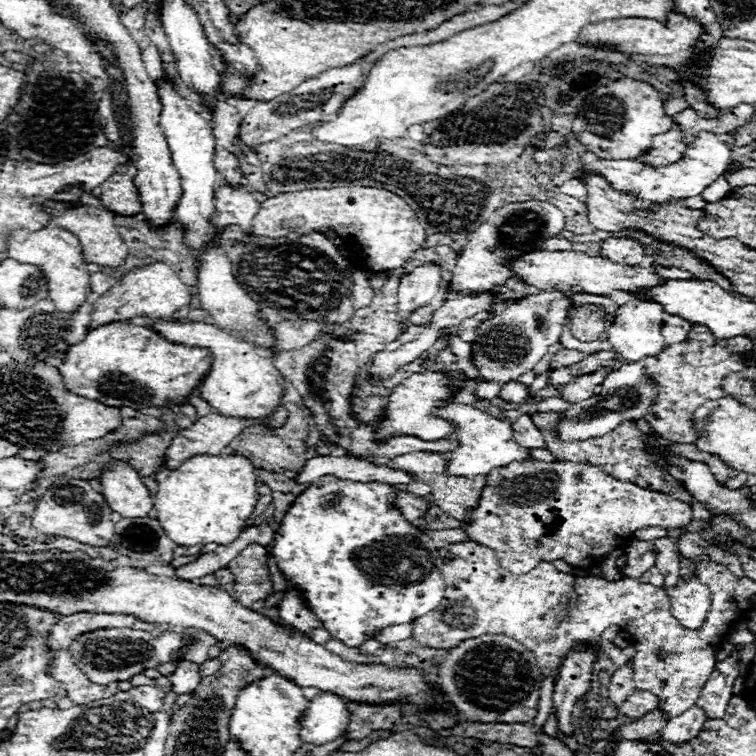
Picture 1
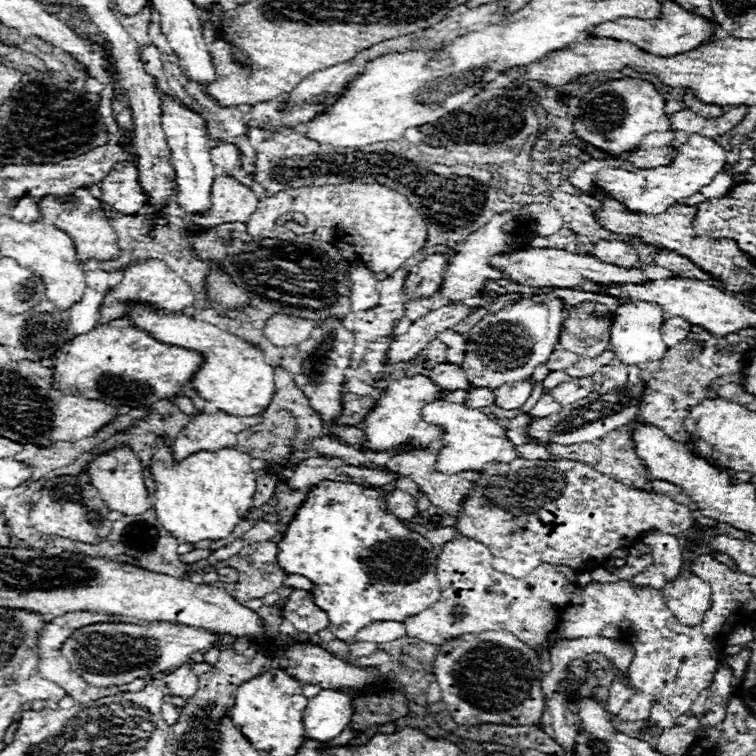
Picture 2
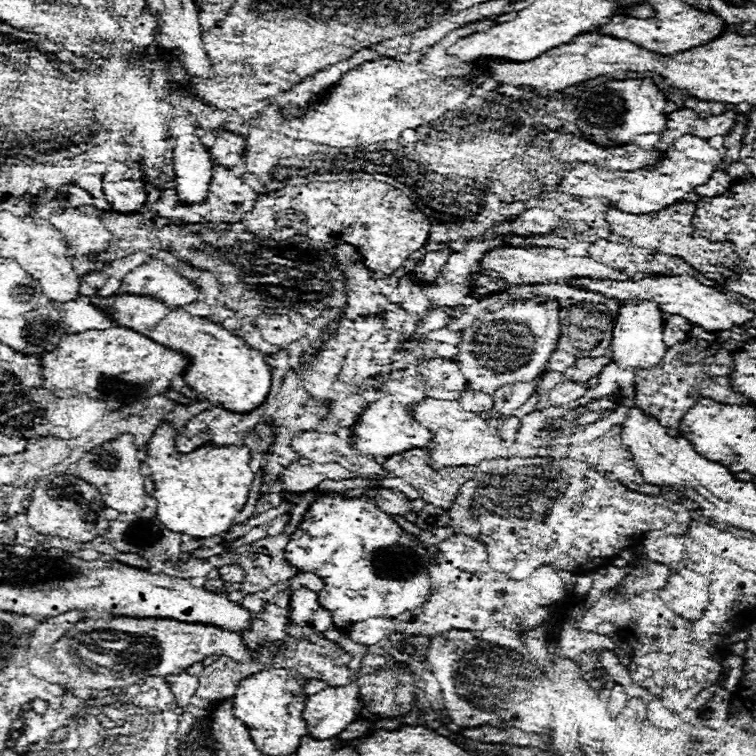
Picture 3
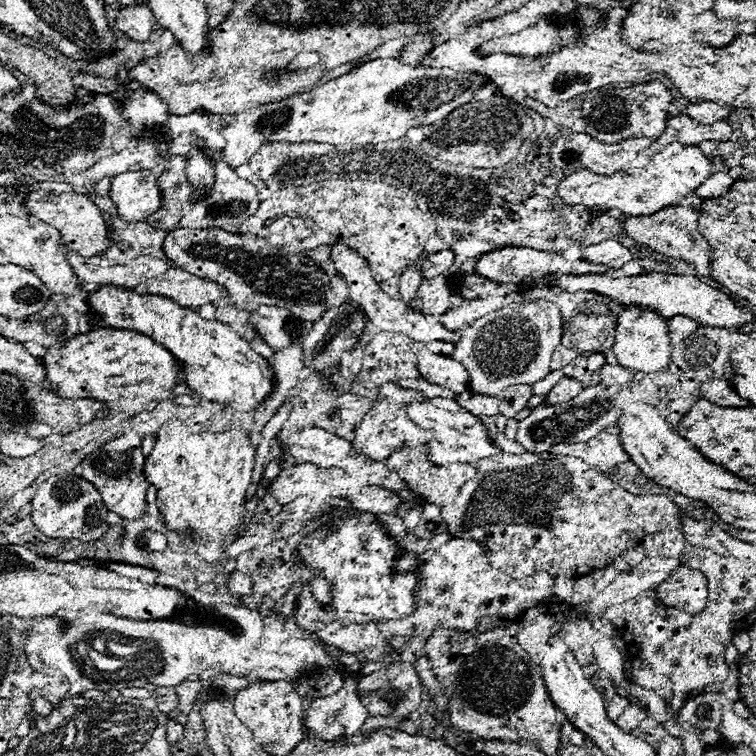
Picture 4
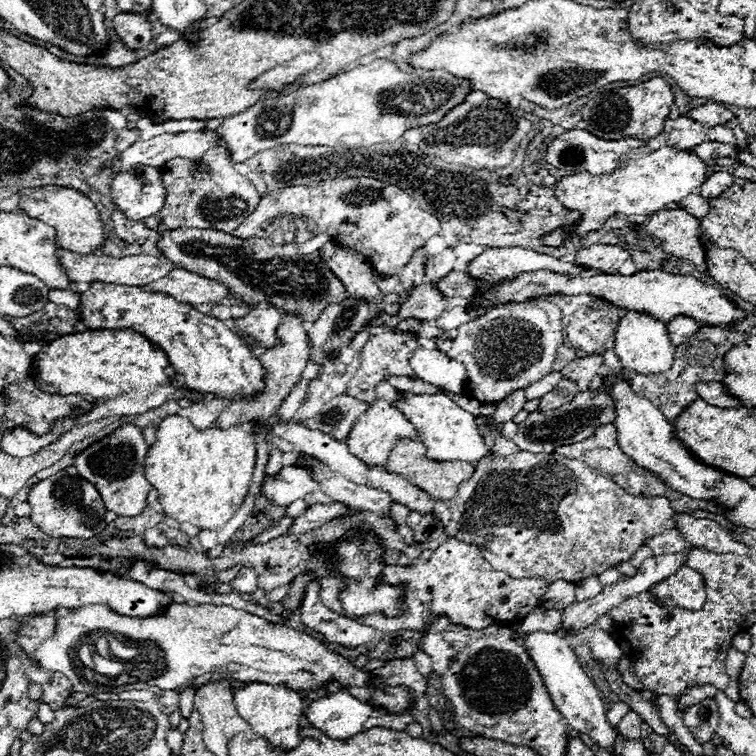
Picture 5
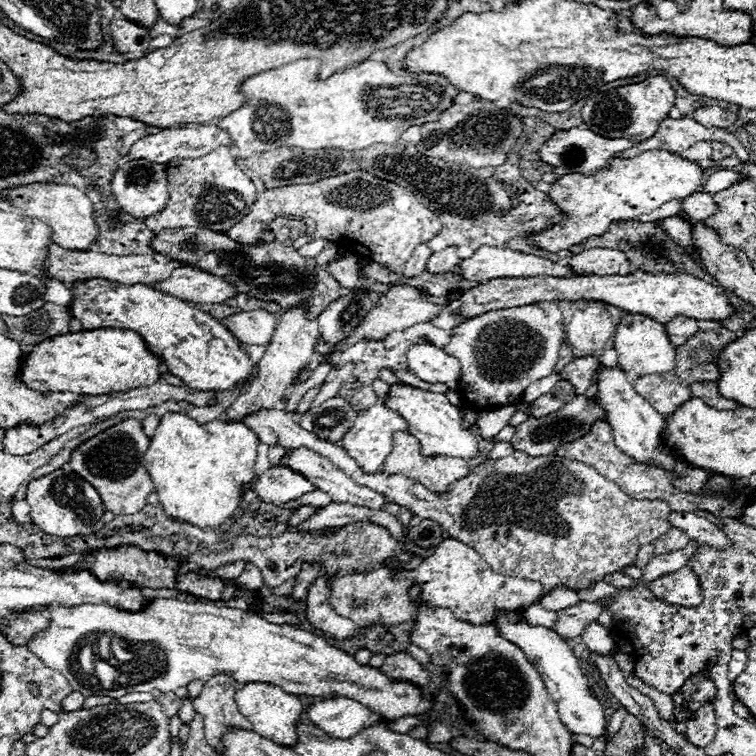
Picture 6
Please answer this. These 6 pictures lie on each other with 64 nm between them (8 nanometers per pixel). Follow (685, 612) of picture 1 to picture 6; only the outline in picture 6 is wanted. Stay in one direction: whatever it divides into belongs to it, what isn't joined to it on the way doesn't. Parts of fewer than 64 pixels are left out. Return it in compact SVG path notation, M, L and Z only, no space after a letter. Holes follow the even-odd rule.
M680 568L680 572L660 576L660 580L654 580L648 588L658 600L668 604L698 606L702 602L702 588L692 568Z

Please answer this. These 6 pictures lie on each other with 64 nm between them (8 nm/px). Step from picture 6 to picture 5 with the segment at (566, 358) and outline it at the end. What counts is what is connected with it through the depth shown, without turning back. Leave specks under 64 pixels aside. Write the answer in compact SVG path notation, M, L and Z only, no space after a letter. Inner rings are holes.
M562 344L562 346L558 348L558 356L556 356L556 366L554 366L554 370L556 370L556 372L560 372L560 370L562 370L566 364L570 364L574 358L576 358L574 350L572 350L570 346Z

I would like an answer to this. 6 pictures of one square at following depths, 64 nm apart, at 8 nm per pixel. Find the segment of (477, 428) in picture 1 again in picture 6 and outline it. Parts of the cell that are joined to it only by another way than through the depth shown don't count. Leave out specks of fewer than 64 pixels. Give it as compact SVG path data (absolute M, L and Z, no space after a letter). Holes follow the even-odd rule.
M390 384L384 404L406 420L408 432L420 442L422 454L426 454L426 456L446 454L446 456L464 458L464 460L478 456L478 442L476 442L472 430L464 430L460 426L460 418L462 418L460 408L452 406L444 394L426 392L426 390L408 386L408 384Z

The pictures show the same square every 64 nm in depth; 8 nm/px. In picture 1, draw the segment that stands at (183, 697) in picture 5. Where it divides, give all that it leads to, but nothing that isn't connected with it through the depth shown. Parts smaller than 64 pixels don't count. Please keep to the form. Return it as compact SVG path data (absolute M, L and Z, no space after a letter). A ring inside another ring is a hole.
M180 660L176 672L170 676L170 682L172 682L172 692L176 692L176 694L194 692L196 686L200 684L198 664L188 662L188 660Z

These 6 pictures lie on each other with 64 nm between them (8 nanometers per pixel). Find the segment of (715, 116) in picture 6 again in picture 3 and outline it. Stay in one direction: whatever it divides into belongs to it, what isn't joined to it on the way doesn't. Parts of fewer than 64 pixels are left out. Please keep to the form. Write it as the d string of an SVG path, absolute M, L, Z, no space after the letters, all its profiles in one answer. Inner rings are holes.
M686 98L684 100L684 106L686 108L690 108L690 110L694 110L696 114L700 114L700 116L714 116L714 114L722 114L724 110L726 110L726 106L724 104L716 104L716 102L698 102L698 100L694 100L694 98Z

